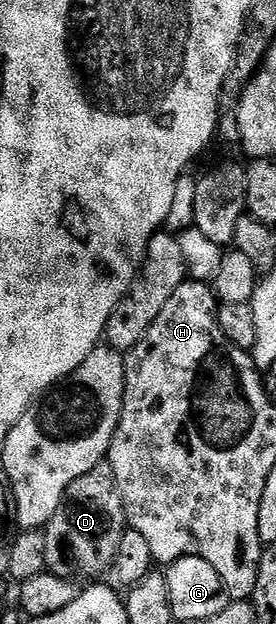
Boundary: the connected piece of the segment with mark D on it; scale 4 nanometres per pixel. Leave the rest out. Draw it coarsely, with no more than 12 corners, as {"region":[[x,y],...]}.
{"region":[[112,466],[74,480],[42,530],[47,574],[107,576],[126,530]]}

